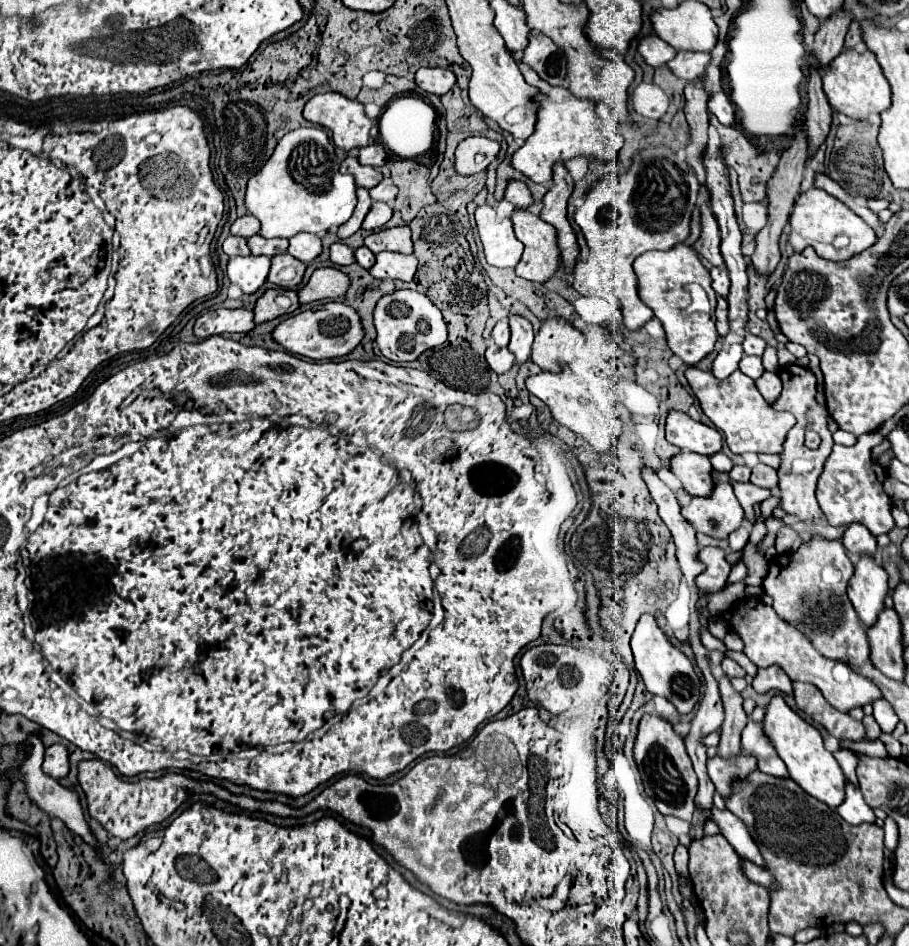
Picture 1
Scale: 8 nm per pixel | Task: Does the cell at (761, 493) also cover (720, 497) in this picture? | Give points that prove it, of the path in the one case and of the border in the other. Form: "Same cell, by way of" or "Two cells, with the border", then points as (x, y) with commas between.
Two cells, with the border (731, 481), (735, 494), (737, 495), (737, 500), (739, 500), (741, 506), (743, 507), (744, 516)

